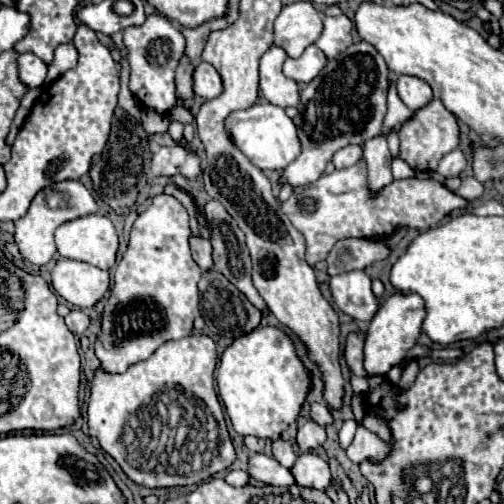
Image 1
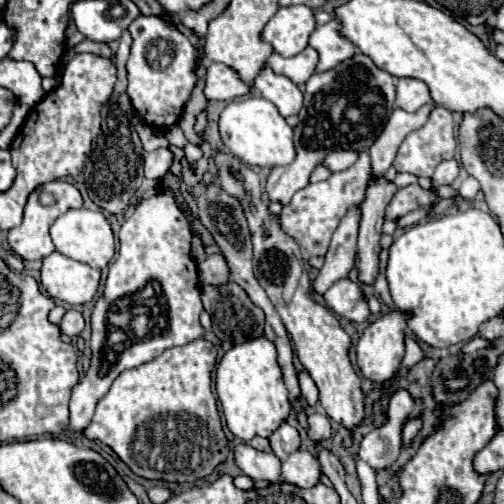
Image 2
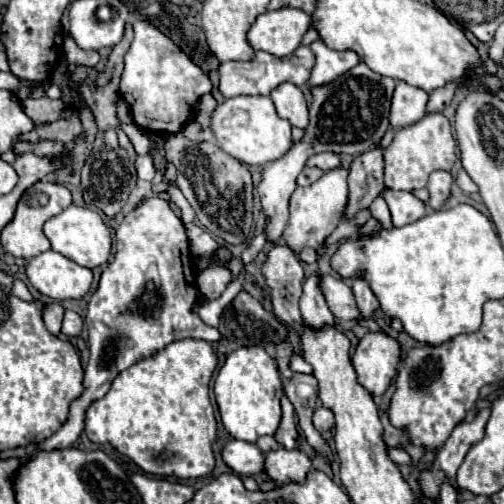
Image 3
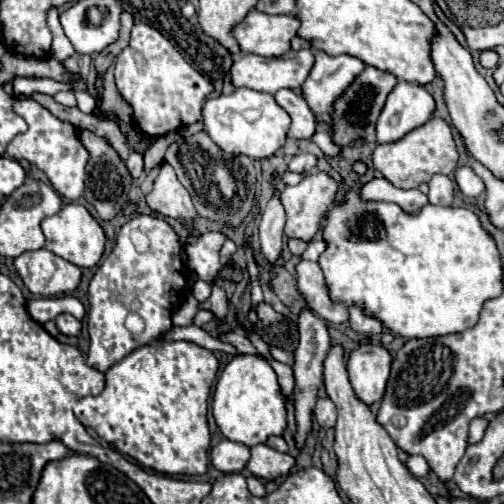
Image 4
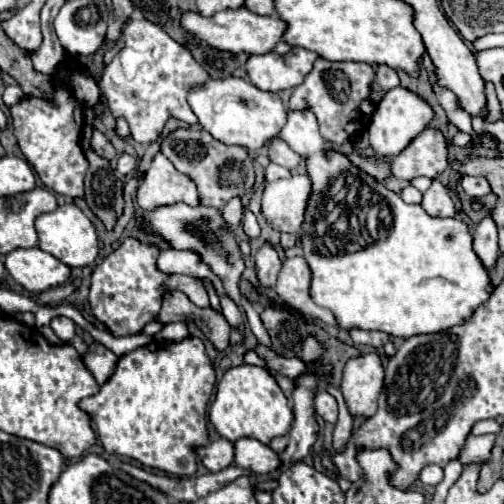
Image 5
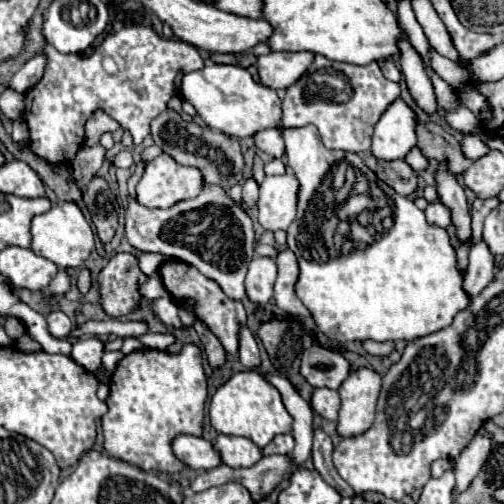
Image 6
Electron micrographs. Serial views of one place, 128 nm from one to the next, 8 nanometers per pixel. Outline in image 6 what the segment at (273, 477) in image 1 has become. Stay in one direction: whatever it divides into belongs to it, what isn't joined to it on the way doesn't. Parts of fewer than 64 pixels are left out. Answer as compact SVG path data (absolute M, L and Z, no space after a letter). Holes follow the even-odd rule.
M178 436L172 442L174 454L194 470L212 470L222 464L220 456L216 456L216 448L212 448L210 440L196 436Z

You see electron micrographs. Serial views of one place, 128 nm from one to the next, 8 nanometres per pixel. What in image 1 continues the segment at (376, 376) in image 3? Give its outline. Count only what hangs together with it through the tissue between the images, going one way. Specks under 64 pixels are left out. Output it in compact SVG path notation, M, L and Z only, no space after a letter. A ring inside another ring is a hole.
M394 292L388 300L384 300L370 322L364 344L364 368L368 374L386 374L394 364L398 364L408 350L418 342L424 324L424 300L420 296L400 296Z

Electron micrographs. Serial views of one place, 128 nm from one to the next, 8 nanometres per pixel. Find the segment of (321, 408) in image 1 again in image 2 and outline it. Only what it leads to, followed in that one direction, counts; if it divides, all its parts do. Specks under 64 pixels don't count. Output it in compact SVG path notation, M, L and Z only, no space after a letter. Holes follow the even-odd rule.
M306 372L300 374L300 390L302 390L302 396L304 396L306 404L310 408L314 408L316 402L318 402L318 388L316 388L316 384L312 382L312 378Z

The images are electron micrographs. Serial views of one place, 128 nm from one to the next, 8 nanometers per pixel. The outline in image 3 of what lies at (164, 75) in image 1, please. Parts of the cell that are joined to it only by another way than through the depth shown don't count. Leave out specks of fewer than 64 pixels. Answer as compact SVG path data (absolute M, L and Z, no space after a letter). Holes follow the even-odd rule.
M136 20L132 26L134 40L124 56L120 96L130 106L134 122L140 128L166 134L180 132L186 122L192 120L194 104L212 90L212 82L192 64L192 60L188 60L188 54L176 42L148 24L148 20Z

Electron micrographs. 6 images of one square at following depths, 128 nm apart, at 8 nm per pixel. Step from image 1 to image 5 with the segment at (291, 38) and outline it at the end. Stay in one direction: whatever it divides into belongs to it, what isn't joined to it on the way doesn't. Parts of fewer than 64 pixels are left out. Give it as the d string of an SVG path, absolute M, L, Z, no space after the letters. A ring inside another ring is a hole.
M246 8L238 10L224 10L214 14L212 18L204 18L194 12L186 12L182 16L182 26L206 42L212 48L228 50L228 52L246 52L246 54L268 54L274 50L274 46L282 40L284 32L288 30L288 24L280 20L280 16L256 16L254 12L248 12Z

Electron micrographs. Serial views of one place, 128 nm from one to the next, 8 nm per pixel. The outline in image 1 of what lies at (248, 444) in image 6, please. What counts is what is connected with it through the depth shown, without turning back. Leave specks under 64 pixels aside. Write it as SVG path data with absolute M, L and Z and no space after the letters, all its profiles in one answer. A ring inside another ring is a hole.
M314 452L300 454L294 468L292 468L292 474L296 478L296 484L306 486L306 488L326 490L332 484L332 474L330 474L328 462L322 460Z

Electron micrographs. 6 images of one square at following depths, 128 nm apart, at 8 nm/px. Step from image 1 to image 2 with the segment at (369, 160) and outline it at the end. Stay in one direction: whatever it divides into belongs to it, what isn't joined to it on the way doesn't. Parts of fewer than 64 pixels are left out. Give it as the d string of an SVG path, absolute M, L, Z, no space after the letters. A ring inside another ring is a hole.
M370 174L364 202L362 202L362 218L360 218L360 234L358 234L358 262L360 262L358 280L364 284L374 284L378 276L378 252L380 252L380 230L384 224L384 208L396 190L398 190L396 184L388 182L384 176L380 176L380 180L372 180L372 174Z

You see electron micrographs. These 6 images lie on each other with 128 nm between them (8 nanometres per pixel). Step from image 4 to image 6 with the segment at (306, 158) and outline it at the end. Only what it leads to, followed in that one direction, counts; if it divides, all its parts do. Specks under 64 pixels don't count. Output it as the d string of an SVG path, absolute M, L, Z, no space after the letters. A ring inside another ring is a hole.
M276 128L258 132L258 134L254 136L254 140L256 140L256 146L258 146L262 152L266 152L268 156L272 156L272 158L282 158L284 152L286 152L286 148L284 148L284 138L282 138L280 130L276 130Z

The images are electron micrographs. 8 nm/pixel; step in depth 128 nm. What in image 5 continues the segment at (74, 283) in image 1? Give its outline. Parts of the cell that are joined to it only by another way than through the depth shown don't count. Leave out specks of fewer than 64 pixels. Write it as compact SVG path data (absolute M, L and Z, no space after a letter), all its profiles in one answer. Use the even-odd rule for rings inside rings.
M38 246L28 250L18 248L10 252L4 266L12 274L12 278L32 294L62 286L70 280L70 268Z

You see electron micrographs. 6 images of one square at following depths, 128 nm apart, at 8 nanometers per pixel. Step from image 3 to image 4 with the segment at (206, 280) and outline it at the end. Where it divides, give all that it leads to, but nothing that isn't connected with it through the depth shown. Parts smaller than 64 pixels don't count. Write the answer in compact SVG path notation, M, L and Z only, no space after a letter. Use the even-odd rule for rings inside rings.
M212 284L212 294L204 304L200 304L200 308L212 310L216 318L224 318L228 312L228 298L226 298L224 288L220 284Z

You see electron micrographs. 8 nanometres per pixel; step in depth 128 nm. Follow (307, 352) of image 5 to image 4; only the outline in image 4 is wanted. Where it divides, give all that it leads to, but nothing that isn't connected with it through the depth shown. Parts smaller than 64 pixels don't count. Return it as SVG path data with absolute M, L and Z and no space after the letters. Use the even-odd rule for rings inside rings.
M304 306L298 314L298 332L300 332L300 342L298 348L294 350L294 378L296 378L296 388L294 388L294 408L296 408L296 422L298 422L298 434L296 434L296 444L298 448L304 446L304 438L310 430L310 412L316 404L316 394L318 386L322 382L322 360L330 348L330 334L328 334L328 324L324 318L316 316L308 306Z

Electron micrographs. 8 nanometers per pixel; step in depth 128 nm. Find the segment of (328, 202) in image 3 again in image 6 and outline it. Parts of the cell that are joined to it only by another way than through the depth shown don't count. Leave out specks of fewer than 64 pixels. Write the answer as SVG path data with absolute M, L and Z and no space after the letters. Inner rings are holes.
M290 172L264 178L258 198L258 220L266 230L288 230L288 226L296 218L298 190L300 184Z

